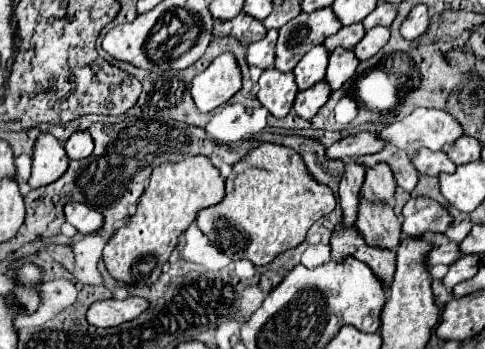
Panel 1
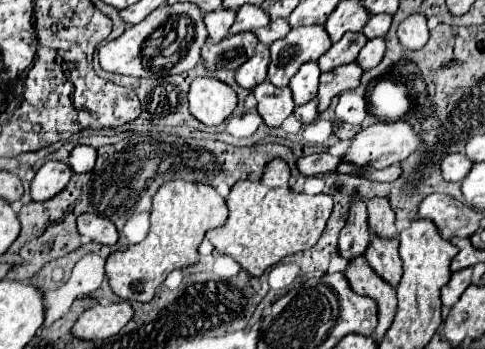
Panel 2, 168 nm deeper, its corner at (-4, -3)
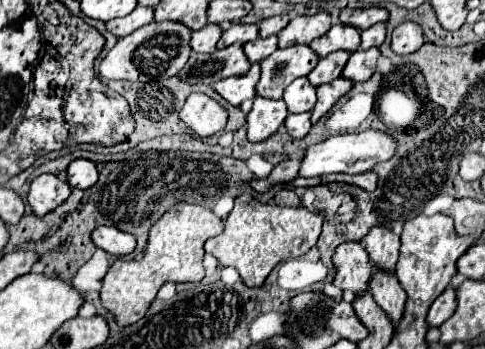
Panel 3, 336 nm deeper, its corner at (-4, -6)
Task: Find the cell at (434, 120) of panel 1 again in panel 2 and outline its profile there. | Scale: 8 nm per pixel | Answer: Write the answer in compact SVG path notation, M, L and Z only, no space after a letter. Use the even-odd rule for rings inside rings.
M393 121L393 123L375 123L365 129L361 129L349 143L347 151L341 155L343 163L353 163L357 167L373 167L373 169L385 169L393 163L399 163L407 159L415 149L419 147L419 135L407 121Z

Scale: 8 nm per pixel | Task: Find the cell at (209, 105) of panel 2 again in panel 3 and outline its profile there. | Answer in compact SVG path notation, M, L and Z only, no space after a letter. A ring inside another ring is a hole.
M201 92L187 96L187 102L181 108L179 116L201 138L221 132L229 118L227 110L219 102L215 102L213 98L209 98L207 94L201 94Z

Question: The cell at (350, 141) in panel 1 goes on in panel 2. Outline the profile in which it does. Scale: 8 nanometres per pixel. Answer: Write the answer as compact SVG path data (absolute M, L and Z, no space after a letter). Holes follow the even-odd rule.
M313 153L313 155L297 159L297 169L305 177L331 173L331 171L335 171L337 165L339 165L339 157L333 157L329 153Z

